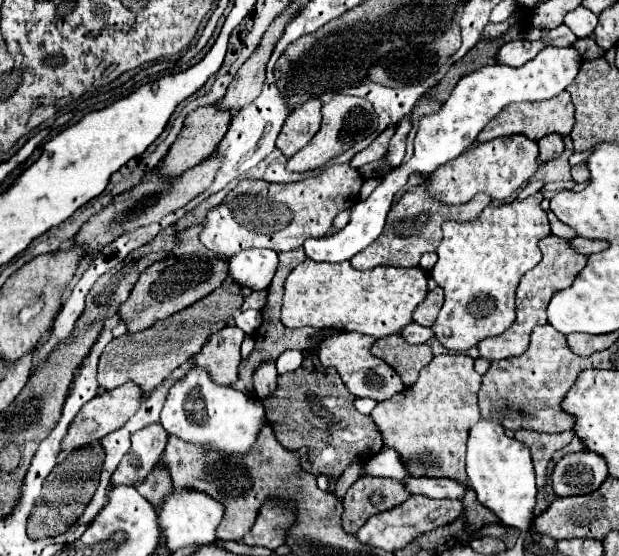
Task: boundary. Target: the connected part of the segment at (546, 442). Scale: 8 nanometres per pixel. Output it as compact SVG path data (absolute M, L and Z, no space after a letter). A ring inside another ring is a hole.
M520 429L514 433L514 437L518 441L522 441L524 445L528 445L530 453L532 453L532 461L534 461L534 469L536 469L536 481L538 481L538 489L546 487L546 467L552 459L552 455L556 451L560 451L562 447L566 447L574 433L572 431L564 431L564 433L538 433L538 431L526 431Z

